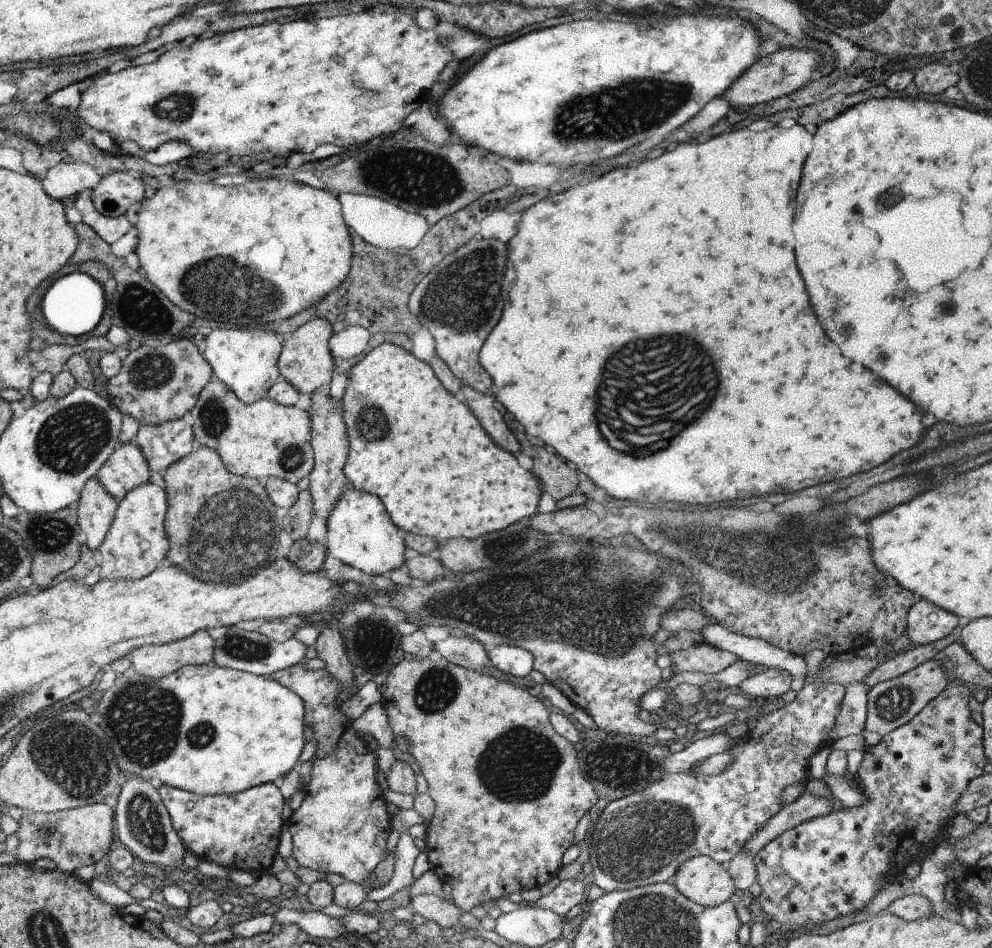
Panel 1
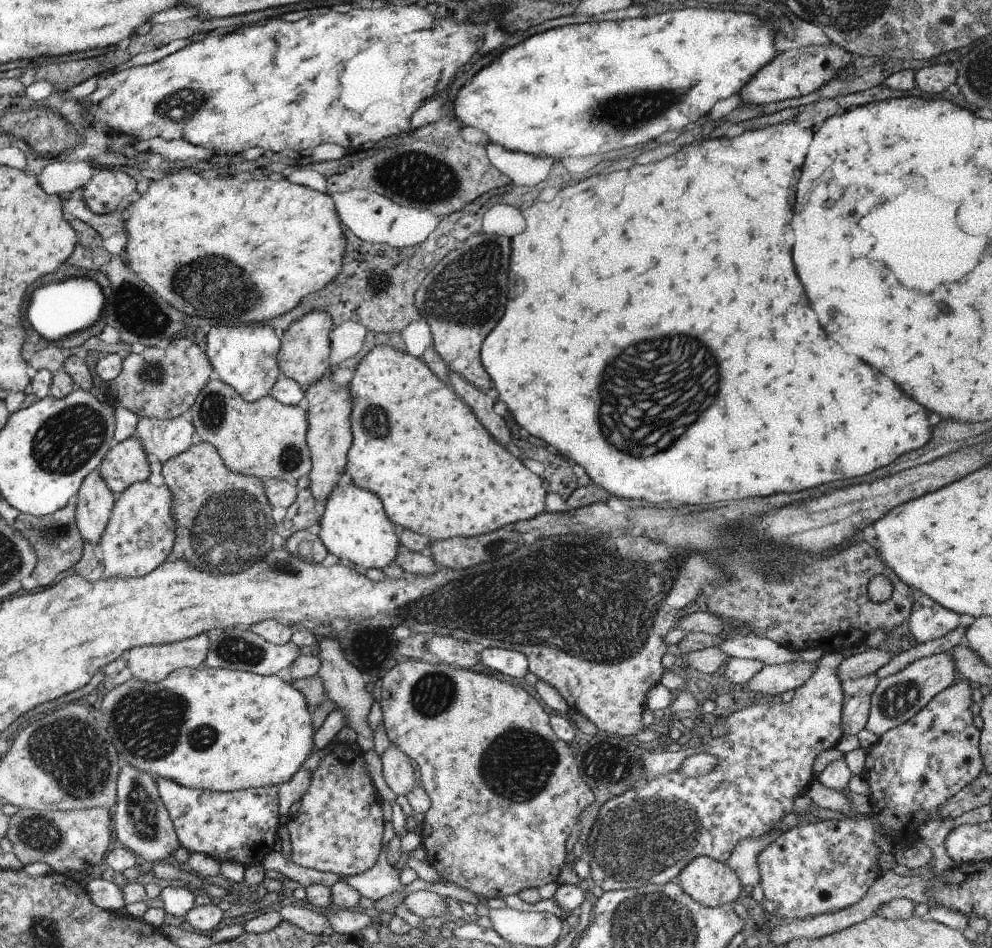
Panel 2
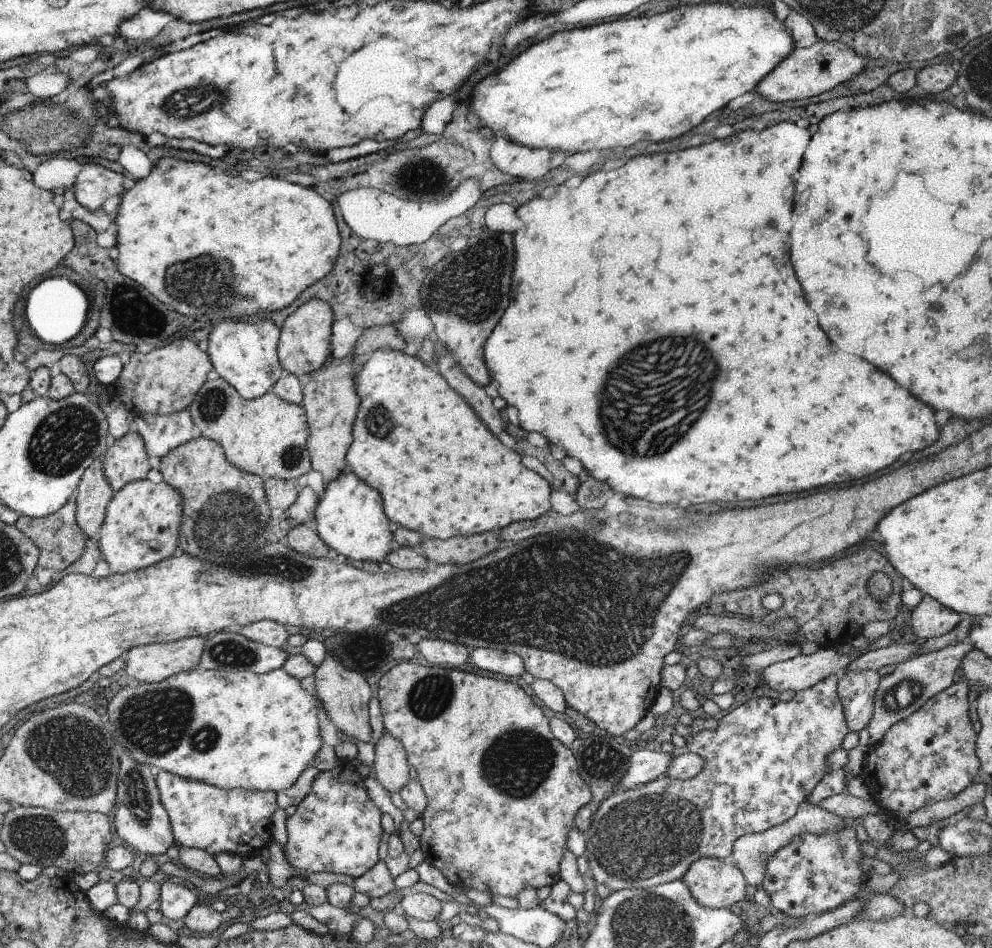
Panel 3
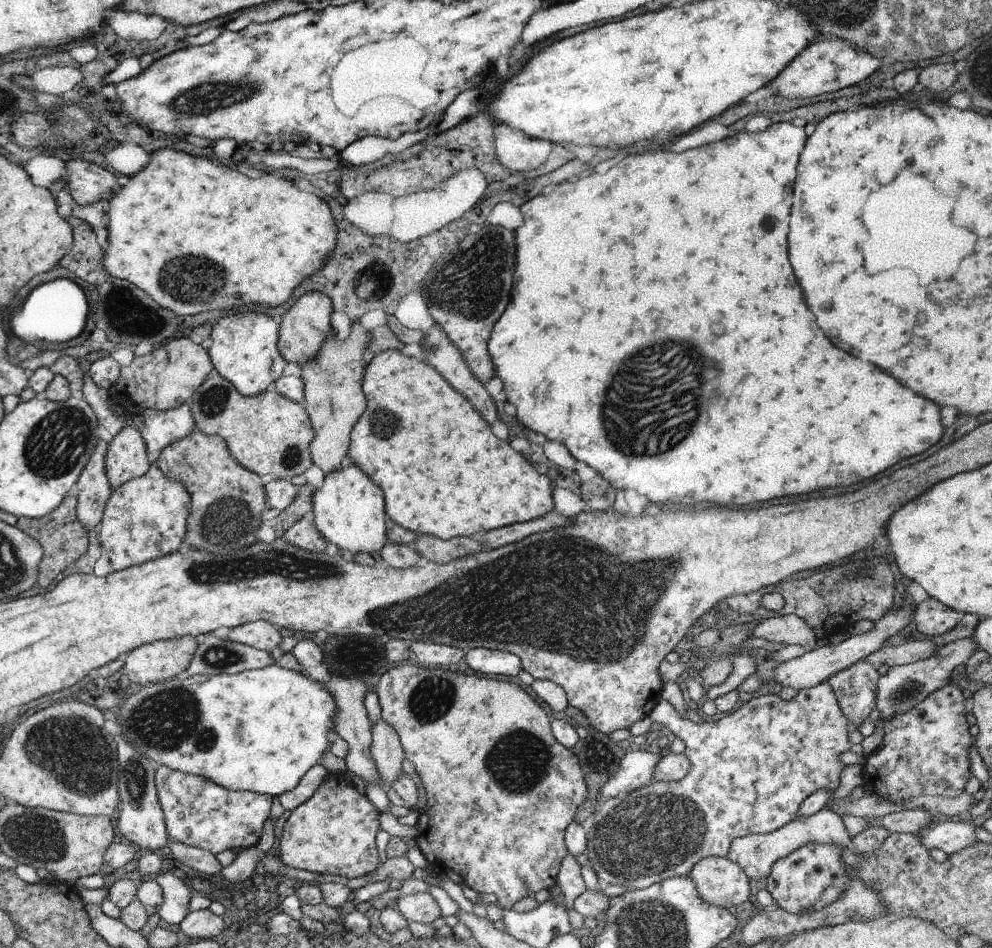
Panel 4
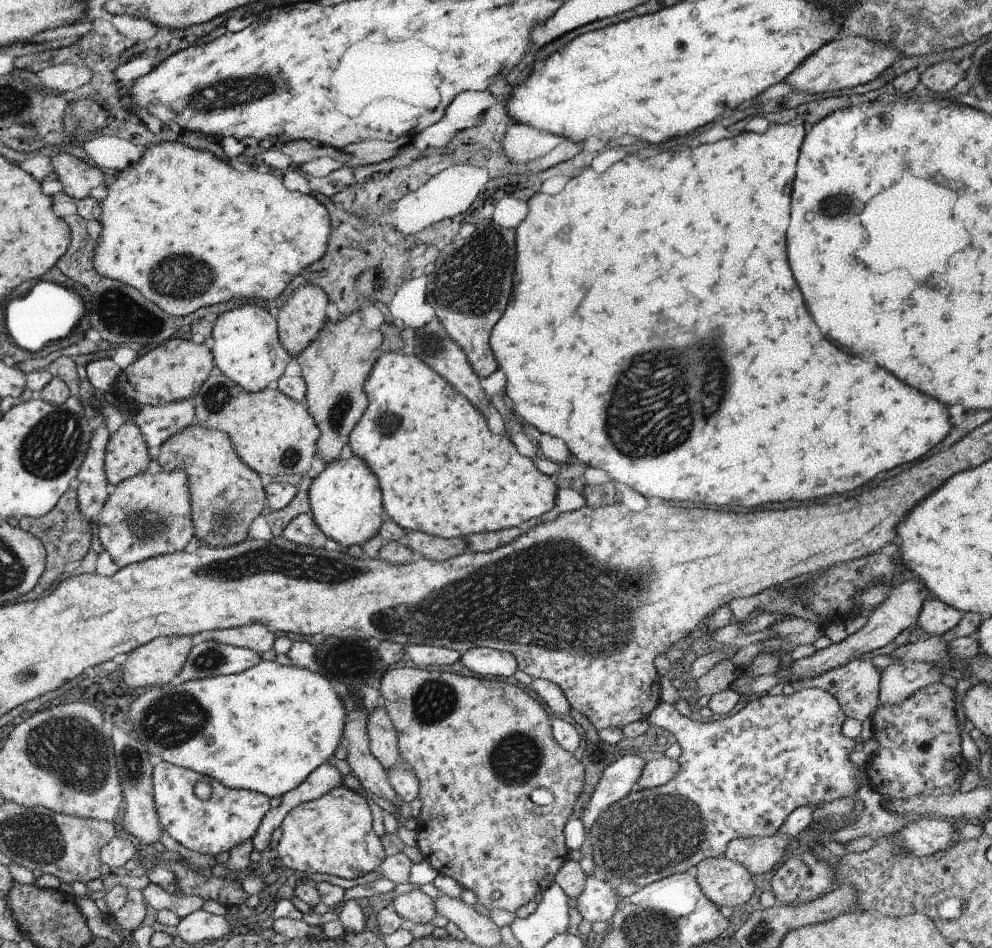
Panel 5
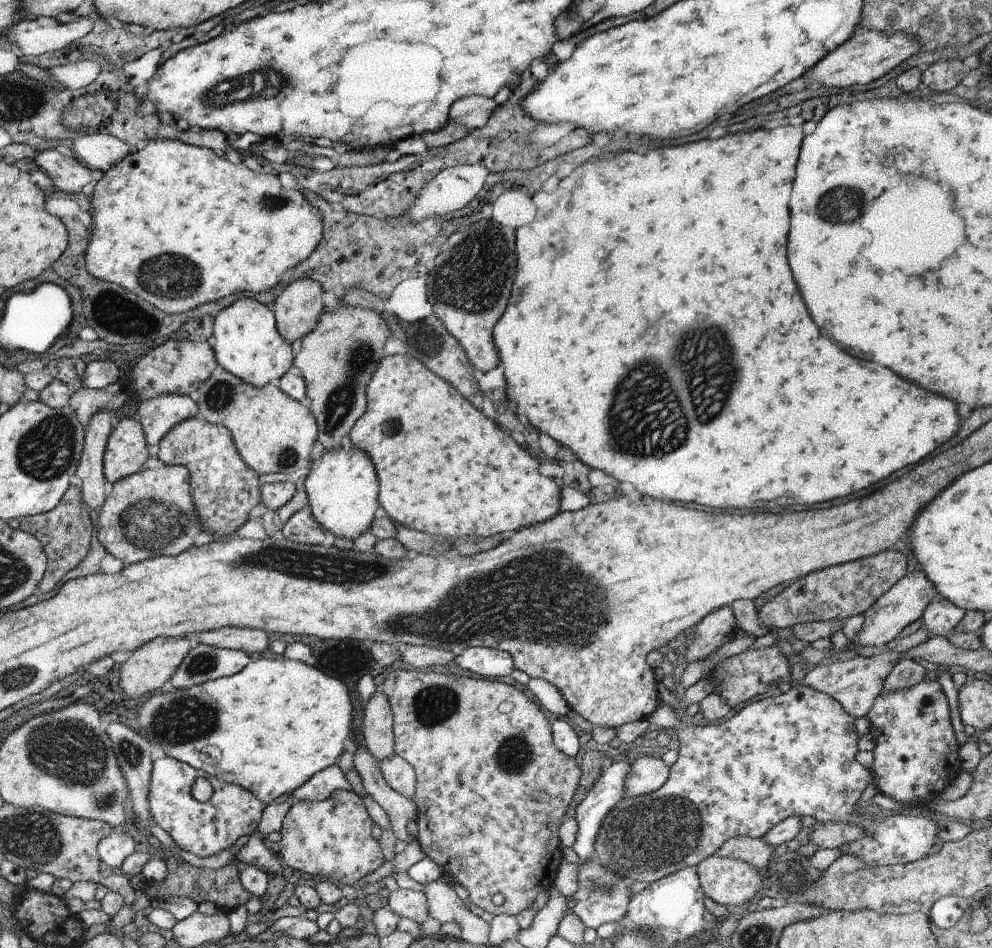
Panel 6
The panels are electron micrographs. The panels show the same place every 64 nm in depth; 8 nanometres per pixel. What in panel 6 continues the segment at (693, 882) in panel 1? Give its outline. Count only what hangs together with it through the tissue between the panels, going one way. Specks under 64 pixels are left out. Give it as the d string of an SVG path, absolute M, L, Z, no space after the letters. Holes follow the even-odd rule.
M709 856L695 866L705 898L729 908L749 902L761 890L761 872L735 858Z

